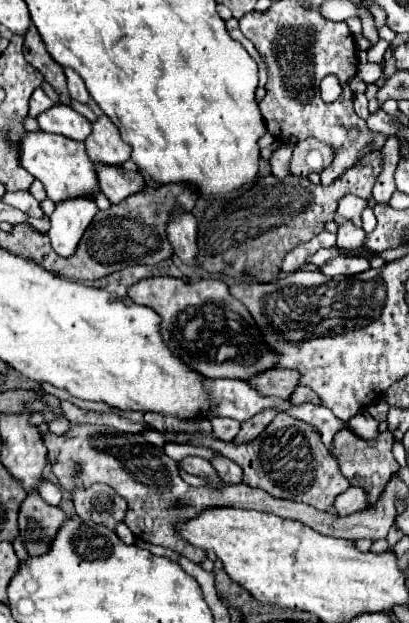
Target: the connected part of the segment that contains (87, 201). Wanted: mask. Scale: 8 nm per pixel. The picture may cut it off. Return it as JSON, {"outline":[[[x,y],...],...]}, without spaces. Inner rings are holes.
{"outline":[[[75,196],[59,202],[51,214],[51,246],[59,256],[71,256],[75,252],[85,228],[99,212],[93,196]]]}

